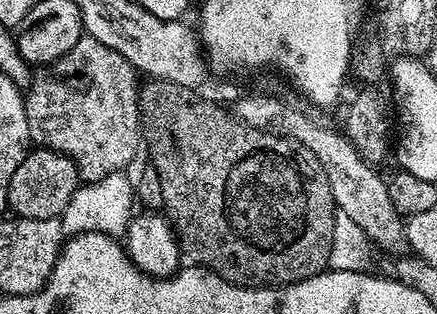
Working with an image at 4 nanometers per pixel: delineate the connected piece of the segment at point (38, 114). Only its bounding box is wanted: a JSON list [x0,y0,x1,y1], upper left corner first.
[25,34,140,184]

